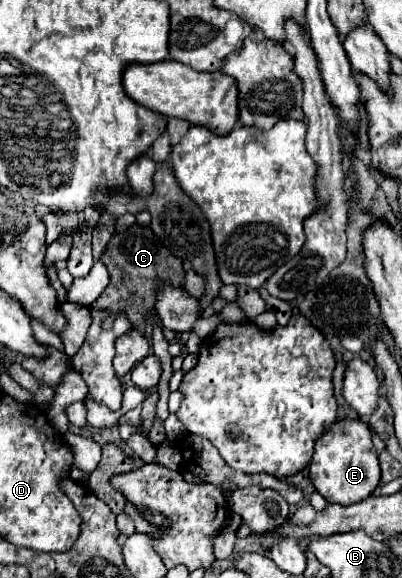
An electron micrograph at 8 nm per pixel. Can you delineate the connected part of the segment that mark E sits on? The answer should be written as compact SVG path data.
M344 418L344 420L336 420L328 432L324 432L320 438L316 438L314 444L314 456L312 462L308 464L308 472L310 472L310 482L316 486L316 492L322 494L328 502L334 504L354 504L356 500L364 500L370 496L370 492L378 486L380 482L380 464L378 464L378 456L376 456L376 448L372 444L372 430L366 422L362 422L360 418Z

